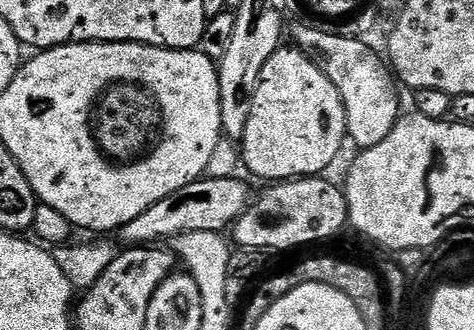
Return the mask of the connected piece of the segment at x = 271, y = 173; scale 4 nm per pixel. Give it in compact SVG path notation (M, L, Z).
M279 47L272 59L264 63L264 71L260 71L260 83L252 99L252 115L248 115L240 142L240 161L244 169L263 177L266 183L325 174L325 169L337 159L342 144L348 141L345 103L342 102L340 91L302 50L297 47L286 48Z

